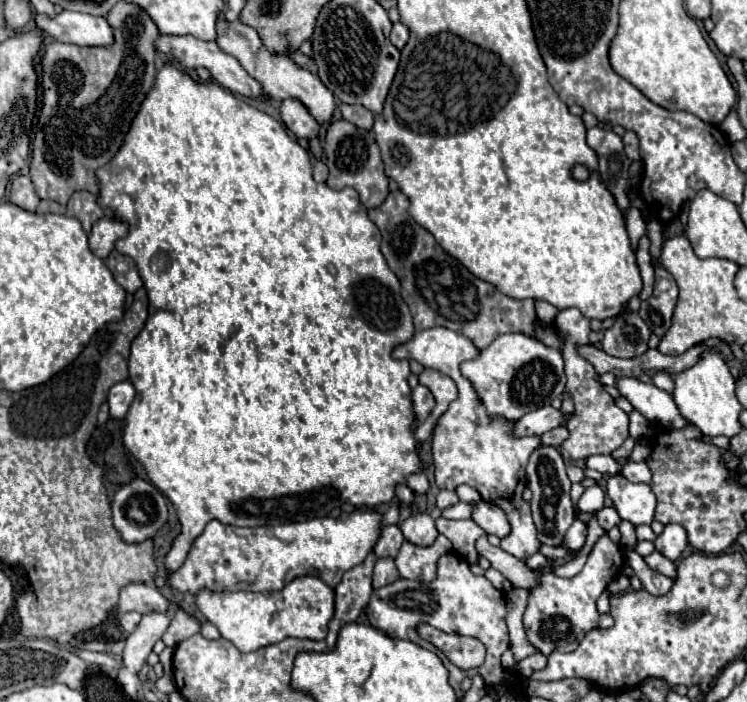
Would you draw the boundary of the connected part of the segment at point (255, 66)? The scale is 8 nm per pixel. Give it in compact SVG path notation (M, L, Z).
M219 19L219 23L217 23L217 45L225 53L233 55L245 67L245 71L255 81L261 83L263 95L267 95L267 97L271 97L275 101L285 101L285 99L301 101L309 109L309 113L315 117L315 121L319 125L325 125L325 123L329 123L333 119L337 103L335 103L335 97L331 95L331 91L321 83L321 79L315 73L311 73L309 69L299 67L287 55L269 53L263 47L263 43L261 43L261 39L259 39L259 35L257 35L257 31L253 27L247 27L241 21L225 23L223 19Z

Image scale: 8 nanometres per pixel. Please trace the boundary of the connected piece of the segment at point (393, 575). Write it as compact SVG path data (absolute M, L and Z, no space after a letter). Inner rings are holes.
M377 559L373 569L373 589L381 589L399 579L393 559Z

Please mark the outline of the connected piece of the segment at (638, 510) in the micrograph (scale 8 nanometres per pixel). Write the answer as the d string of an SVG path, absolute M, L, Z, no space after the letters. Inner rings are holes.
M613 475L607 481L607 495L621 519L631 521L633 525L649 525L653 521L655 495L649 483L631 483L623 475Z

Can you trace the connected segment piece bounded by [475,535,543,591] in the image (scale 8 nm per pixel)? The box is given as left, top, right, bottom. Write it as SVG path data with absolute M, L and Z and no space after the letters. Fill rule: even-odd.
M487 535L479 537L475 545L477 545L479 555L483 555L491 563L491 567L497 569L513 585L513 589L527 589L527 591L531 591L531 589L539 587L543 573L537 571L537 569L527 567L527 563L523 559L517 559L515 555L503 551L501 547L489 545Z

